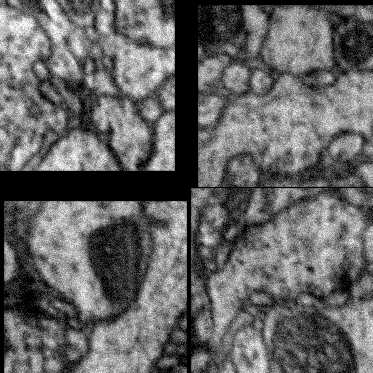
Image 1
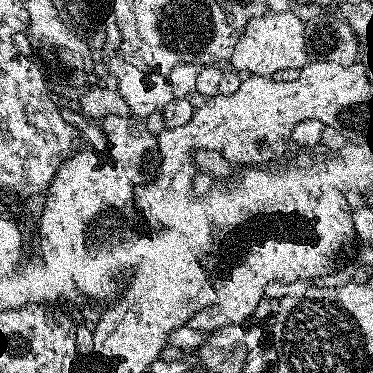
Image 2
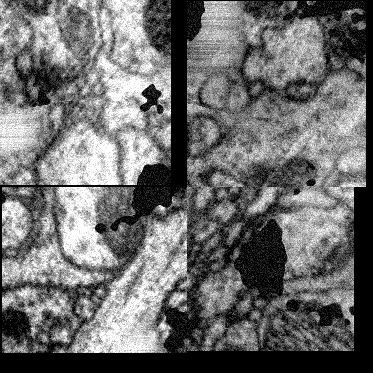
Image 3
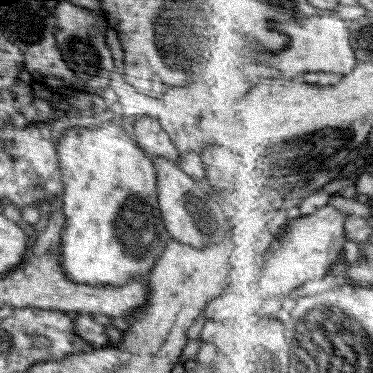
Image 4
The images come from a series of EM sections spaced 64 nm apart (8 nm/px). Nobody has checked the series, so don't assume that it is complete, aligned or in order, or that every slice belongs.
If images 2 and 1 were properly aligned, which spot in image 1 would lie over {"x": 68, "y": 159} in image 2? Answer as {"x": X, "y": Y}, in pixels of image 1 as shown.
{"x": 57, "y": 134}

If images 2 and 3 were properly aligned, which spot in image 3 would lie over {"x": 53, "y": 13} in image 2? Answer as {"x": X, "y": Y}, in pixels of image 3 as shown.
{"x": 56, "y": 27}

